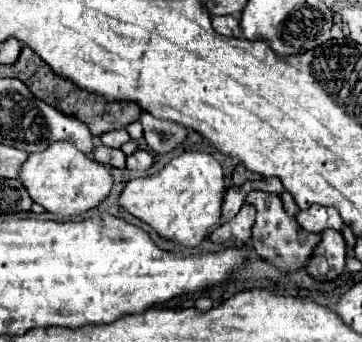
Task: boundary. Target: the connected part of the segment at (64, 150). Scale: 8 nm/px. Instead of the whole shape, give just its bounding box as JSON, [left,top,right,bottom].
[19,143,113,219]

